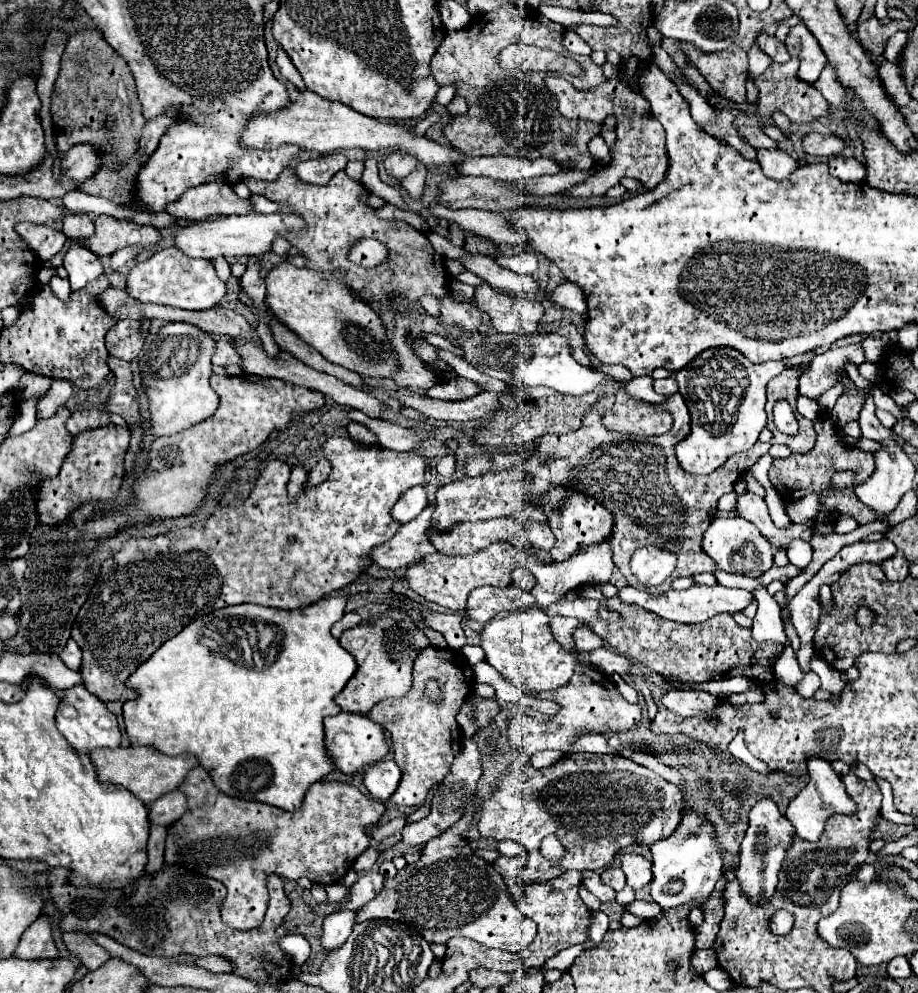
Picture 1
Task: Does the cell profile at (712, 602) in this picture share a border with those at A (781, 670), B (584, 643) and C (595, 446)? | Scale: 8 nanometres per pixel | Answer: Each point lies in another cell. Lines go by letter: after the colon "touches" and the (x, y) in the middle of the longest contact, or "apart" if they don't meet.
A: apart
B: apart
C: touches (646, 590)

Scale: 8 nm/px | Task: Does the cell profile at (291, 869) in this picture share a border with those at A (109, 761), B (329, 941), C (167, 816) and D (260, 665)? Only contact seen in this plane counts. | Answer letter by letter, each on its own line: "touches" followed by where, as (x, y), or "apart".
A: touches (185, 776)
B: apart
C: touches (186, 807)
D: touches (254, 800)

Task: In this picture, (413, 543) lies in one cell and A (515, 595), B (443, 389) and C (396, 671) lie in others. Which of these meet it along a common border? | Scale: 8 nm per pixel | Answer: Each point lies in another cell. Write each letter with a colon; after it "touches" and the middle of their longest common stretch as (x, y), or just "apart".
A: apart
B: apart
C: apart

